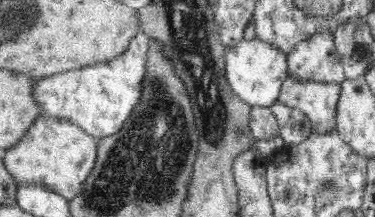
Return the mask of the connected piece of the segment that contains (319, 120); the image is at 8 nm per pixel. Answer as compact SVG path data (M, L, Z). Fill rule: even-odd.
M287 76L278 101L288 107L304 110L312 122L314 133L324 134L336 128L343 86L333 84L298 84Z

